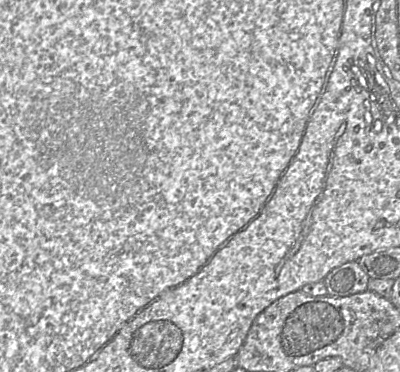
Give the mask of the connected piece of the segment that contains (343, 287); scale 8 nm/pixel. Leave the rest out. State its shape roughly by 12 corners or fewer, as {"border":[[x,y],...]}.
{"border":[[357,261],[332,269],[323,282],[329,296],[368,290]]}

